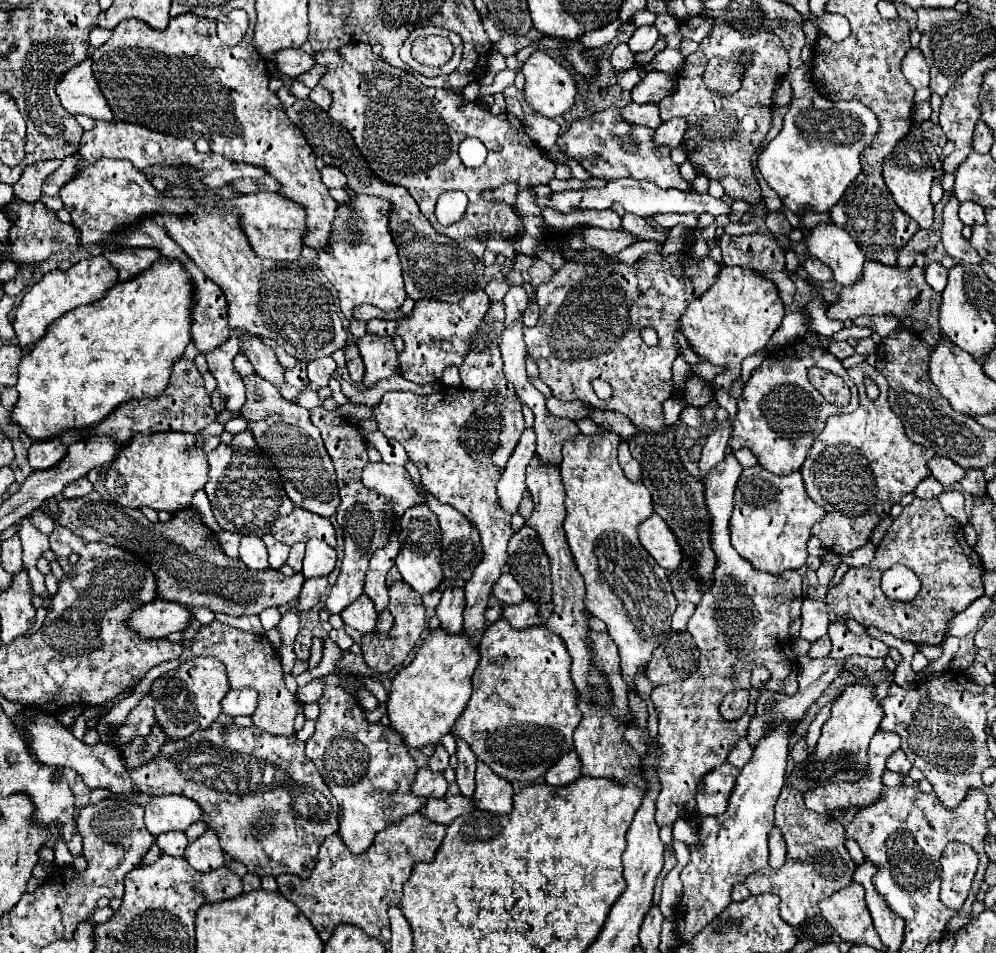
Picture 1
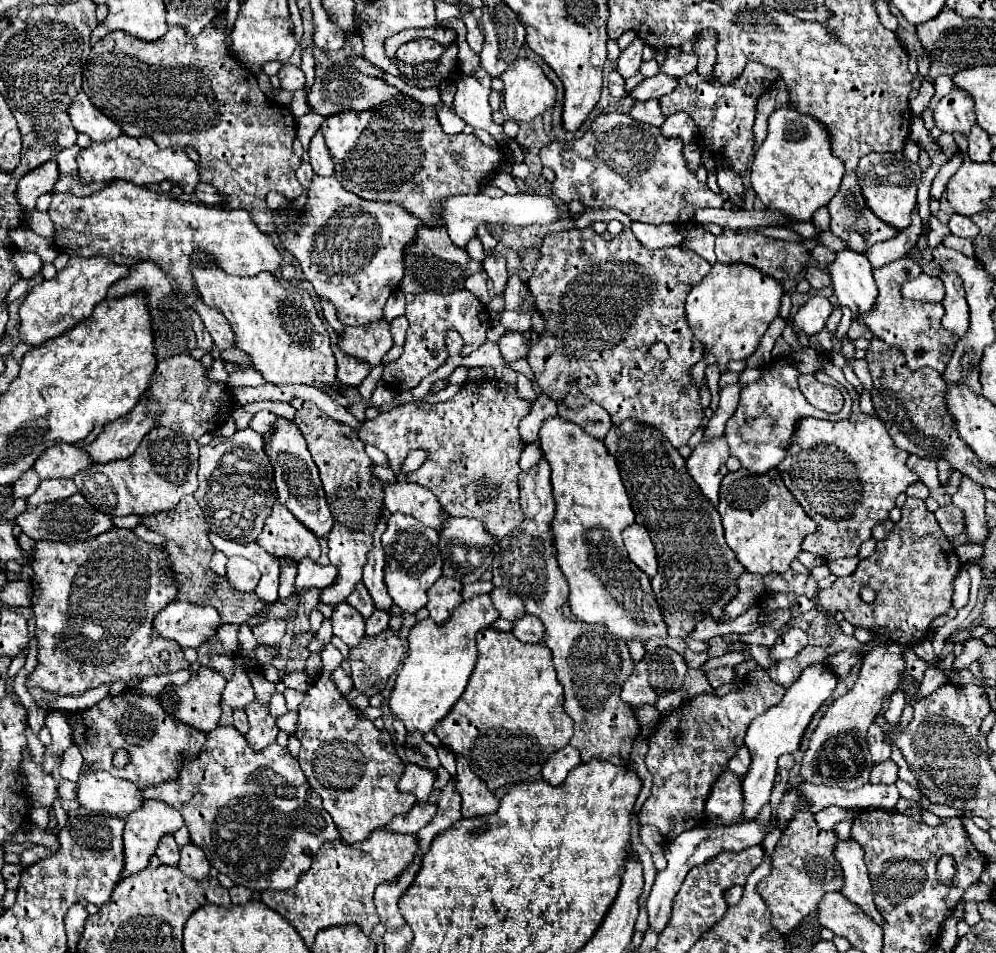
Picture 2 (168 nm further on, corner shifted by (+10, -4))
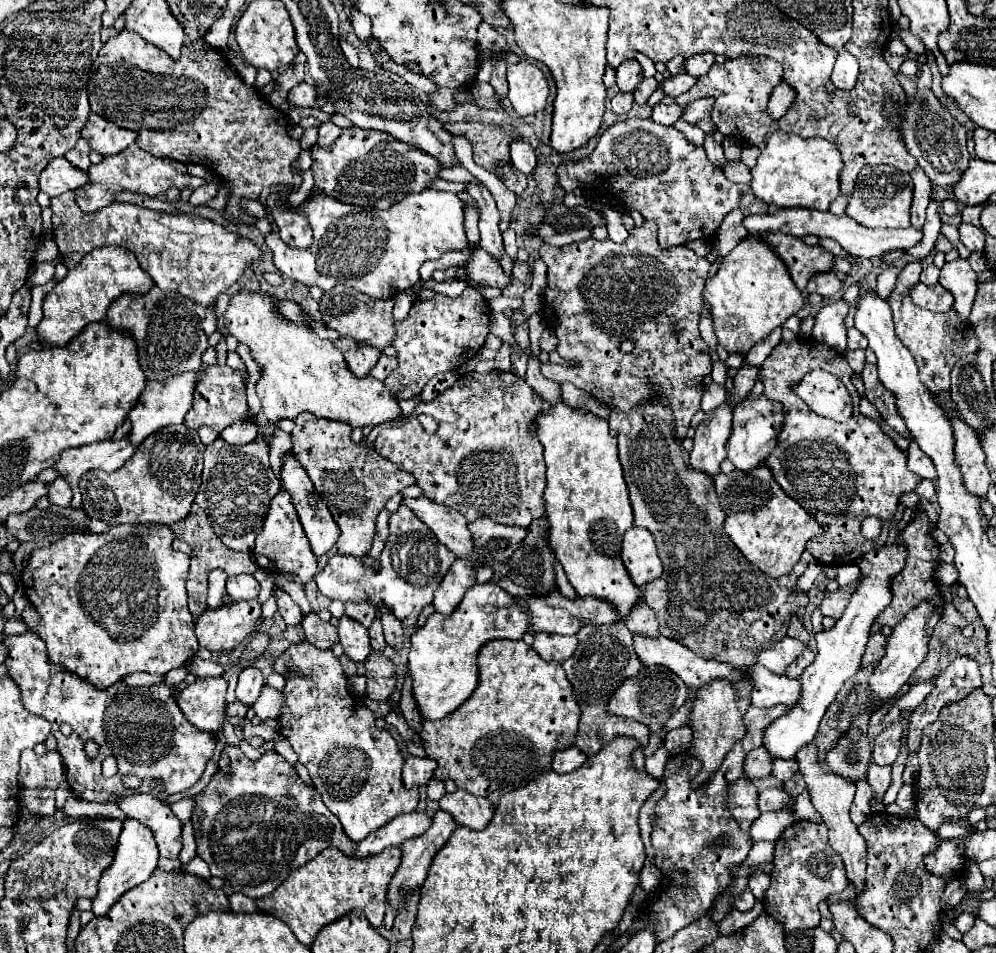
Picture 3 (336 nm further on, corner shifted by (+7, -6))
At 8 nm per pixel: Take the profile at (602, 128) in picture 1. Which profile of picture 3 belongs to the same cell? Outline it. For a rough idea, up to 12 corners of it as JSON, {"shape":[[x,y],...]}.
{"shape":[[630,118],[556,170],[564,192],[636,208],[660,246],[766,214],[702,146]]}

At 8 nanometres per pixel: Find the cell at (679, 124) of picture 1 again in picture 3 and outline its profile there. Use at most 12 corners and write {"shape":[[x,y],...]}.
{"shape":[[712,98],[686,106],[682,120],[696,124],[712,112]]}

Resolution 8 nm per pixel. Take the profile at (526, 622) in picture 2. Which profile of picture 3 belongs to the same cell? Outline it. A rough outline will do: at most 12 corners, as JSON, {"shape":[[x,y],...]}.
{"shape":[[538,632],[534,650],[548,662],[576,652],[576,636]]}

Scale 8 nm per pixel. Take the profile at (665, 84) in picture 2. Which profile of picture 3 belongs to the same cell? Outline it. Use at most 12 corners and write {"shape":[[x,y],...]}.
{"shape":[[678,74],[664,80],[660,88],[666,96],[688,92],[696,82],[696,76]]}

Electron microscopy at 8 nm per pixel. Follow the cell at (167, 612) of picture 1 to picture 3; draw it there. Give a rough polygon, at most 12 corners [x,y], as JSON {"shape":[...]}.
{"shape":[[246,600],[196,618],[198,644],[232,652],[262,624]]}

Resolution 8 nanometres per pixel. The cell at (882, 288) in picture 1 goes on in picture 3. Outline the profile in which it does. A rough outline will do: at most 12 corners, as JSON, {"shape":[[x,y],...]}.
{"shape":[[920,260],[908,262],[888,304],[896,336],[936,396],[950,370],[978,350],[970,322],[954,310],[928,312],[908,290]]}

